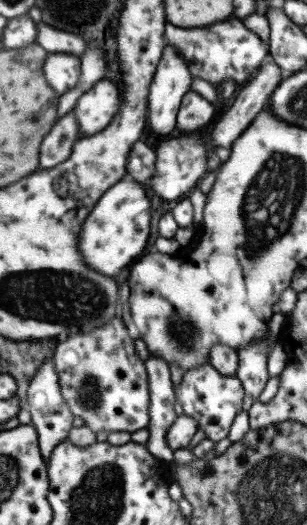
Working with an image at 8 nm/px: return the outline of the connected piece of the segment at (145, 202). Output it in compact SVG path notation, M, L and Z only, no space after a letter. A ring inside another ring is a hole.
M135 179L116 183L98 201L83 225L79 247L87 265L111 277L127 265L134 265L149 245L151 221L151 201L144 184Z

